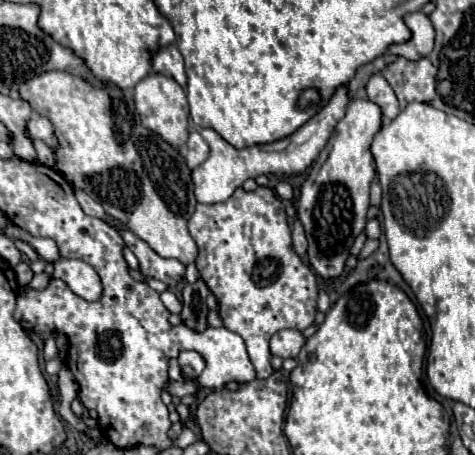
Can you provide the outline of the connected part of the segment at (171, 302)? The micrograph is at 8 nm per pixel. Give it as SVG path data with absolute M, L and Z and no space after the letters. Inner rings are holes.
M164 292L160 298L162 298L164 306L166 306L170 312L180 314L180 310L182 310L182 302L176 298L176 294L174 294L174 292Z

